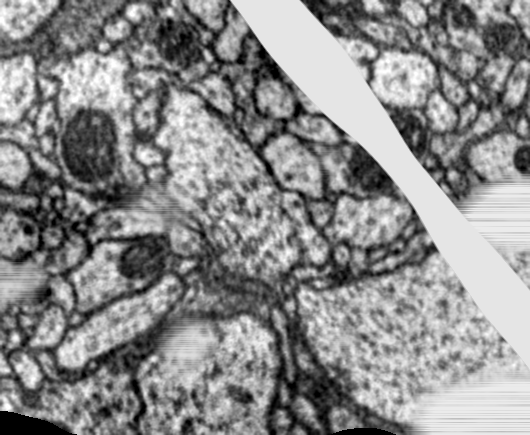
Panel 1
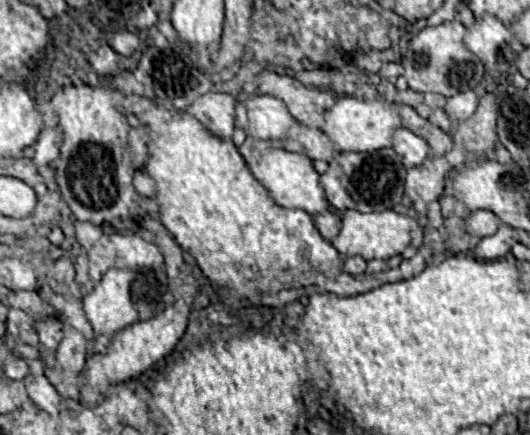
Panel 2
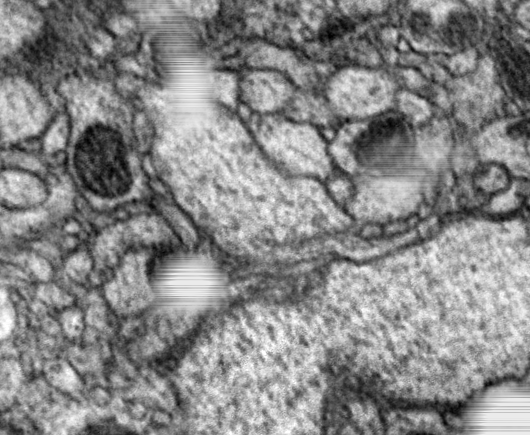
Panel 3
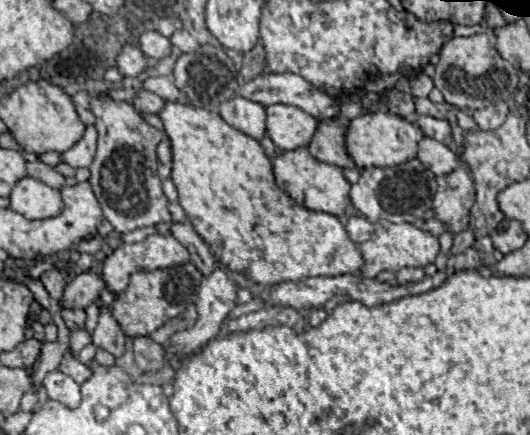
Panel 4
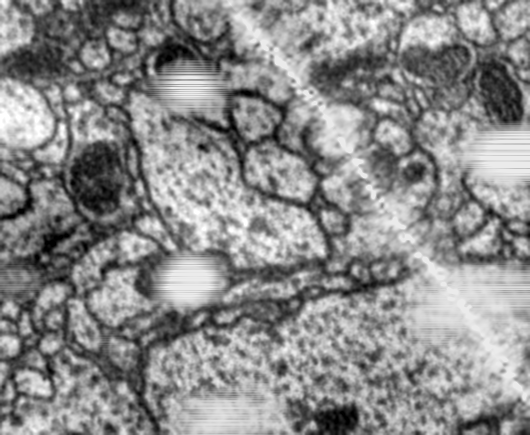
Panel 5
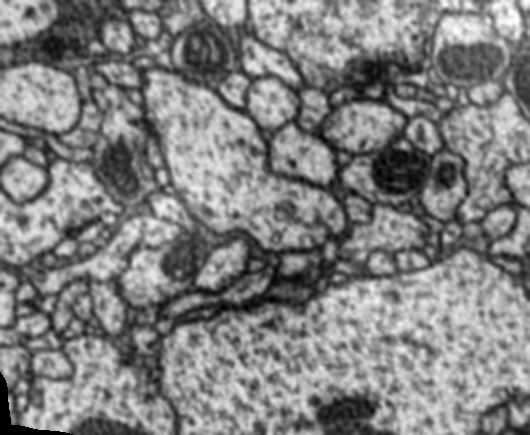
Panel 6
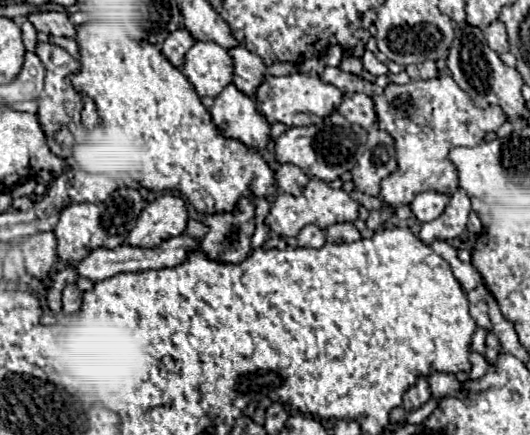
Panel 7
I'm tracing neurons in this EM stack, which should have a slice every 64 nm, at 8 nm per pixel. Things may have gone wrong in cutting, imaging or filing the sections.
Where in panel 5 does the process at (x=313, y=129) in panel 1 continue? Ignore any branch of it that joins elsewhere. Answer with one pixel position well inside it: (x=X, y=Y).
(x=291, y=134)

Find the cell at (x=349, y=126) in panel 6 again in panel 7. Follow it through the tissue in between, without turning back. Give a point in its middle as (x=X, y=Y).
(x=298, y=99)

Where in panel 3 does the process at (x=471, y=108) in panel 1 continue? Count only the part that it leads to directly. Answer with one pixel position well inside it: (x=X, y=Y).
(x=440, y=98)

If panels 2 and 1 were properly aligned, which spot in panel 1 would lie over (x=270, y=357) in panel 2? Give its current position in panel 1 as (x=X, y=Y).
(x=257, y=335)

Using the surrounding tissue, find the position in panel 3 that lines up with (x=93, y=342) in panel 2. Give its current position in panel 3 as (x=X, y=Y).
(x=117, y=328)

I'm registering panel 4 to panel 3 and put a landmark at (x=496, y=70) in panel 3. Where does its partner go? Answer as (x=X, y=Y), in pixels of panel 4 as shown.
(x=526, y=129)

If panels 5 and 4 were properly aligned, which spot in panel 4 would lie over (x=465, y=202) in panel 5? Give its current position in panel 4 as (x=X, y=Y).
(x=503, y=221)

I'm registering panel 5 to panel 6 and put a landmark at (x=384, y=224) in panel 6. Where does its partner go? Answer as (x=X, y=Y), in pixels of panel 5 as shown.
(x=360, y=235)

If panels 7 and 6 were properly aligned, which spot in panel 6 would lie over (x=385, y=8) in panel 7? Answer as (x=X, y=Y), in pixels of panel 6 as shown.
(x=438, y=31)

